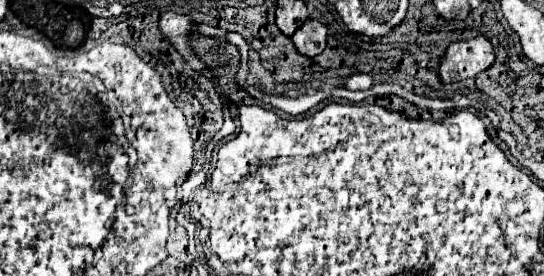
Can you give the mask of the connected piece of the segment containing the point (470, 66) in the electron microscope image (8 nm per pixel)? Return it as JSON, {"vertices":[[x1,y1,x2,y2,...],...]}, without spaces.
{"vertices":[[477,35,471,41,451,43,445,51,445,57,439,65,439,77,445,83,463,81,467,77,475,77,485,71,495,61,493,43]]}

